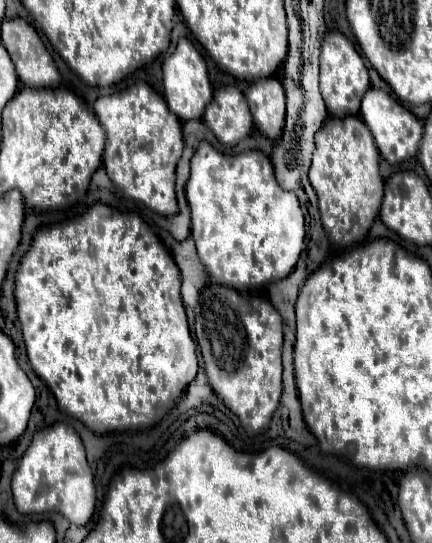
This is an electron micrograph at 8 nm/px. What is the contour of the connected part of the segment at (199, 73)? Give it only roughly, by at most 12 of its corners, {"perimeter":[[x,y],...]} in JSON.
{"perimeter":[[186,36],[164,60],[164,98],[182,122],[202,118],[212,84]]}

